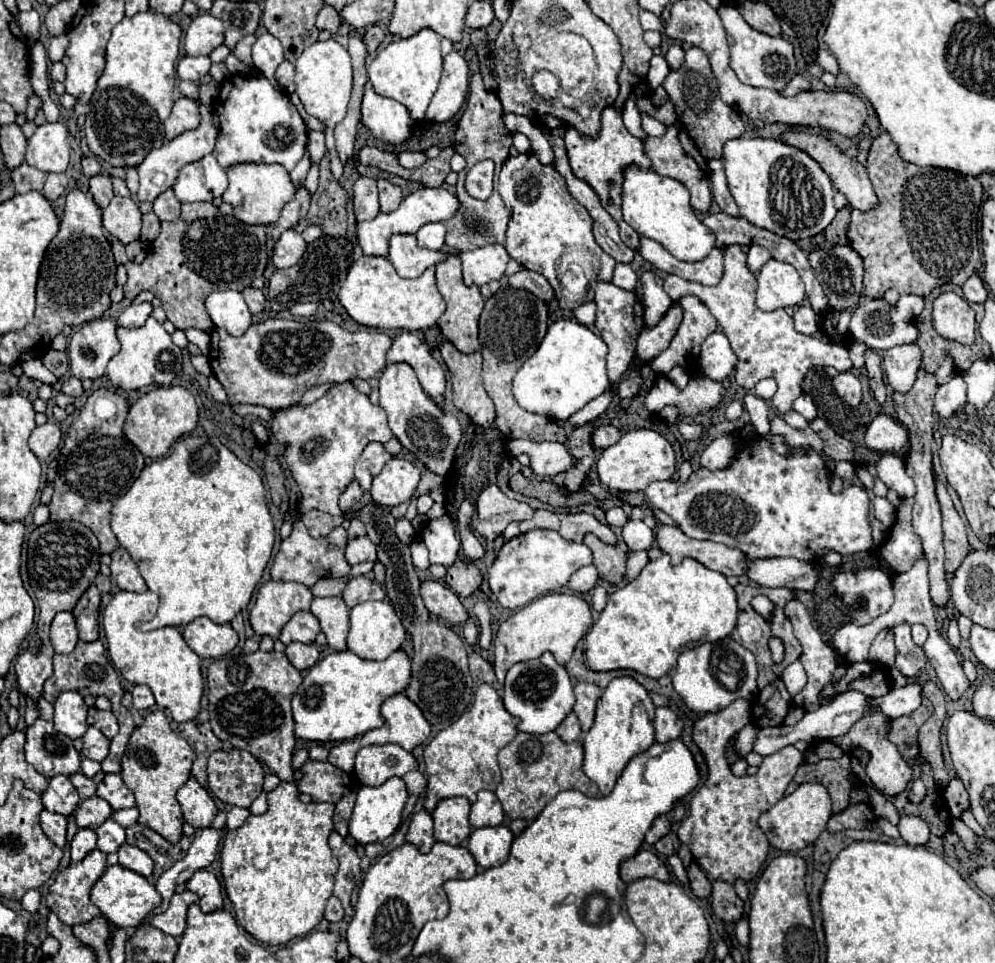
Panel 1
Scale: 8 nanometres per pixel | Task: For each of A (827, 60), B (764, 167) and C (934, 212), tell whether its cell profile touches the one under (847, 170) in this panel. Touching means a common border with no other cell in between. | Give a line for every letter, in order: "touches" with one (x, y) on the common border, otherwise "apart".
A: apart
B: touches (813, 159)
C: touches (874, 190)

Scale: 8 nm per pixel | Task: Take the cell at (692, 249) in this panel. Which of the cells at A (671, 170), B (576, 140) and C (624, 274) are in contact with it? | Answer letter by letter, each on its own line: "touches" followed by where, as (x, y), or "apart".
A: touches (677, 181)
B: touches (622, 197)
C: apart

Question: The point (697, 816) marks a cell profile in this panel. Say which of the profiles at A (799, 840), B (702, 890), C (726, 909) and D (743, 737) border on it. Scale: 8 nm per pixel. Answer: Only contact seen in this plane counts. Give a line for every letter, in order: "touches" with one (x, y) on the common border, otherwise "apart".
A: touches (759, 818)
B: touches (702, 870)
C: touches (723, 881)
D: touches (743, 728)

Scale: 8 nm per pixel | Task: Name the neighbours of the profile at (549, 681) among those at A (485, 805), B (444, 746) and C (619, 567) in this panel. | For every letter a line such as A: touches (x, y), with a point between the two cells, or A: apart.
A: apart
B: touches (509, 712)
C: apart

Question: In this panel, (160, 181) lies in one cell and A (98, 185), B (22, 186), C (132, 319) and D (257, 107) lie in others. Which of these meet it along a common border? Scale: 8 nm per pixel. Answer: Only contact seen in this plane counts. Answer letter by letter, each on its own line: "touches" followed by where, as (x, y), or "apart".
A: apart
B: apart
C: apart
D: touches (218, 127)

